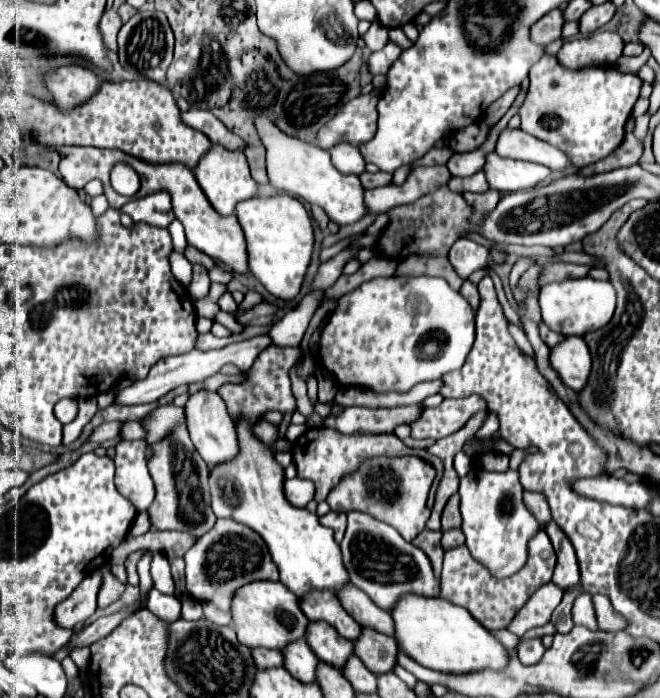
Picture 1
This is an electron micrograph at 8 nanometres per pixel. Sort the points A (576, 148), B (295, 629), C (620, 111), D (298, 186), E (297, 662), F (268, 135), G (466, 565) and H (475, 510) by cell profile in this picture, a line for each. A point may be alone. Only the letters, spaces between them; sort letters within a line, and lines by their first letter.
A C
B
D F
E
G
H

